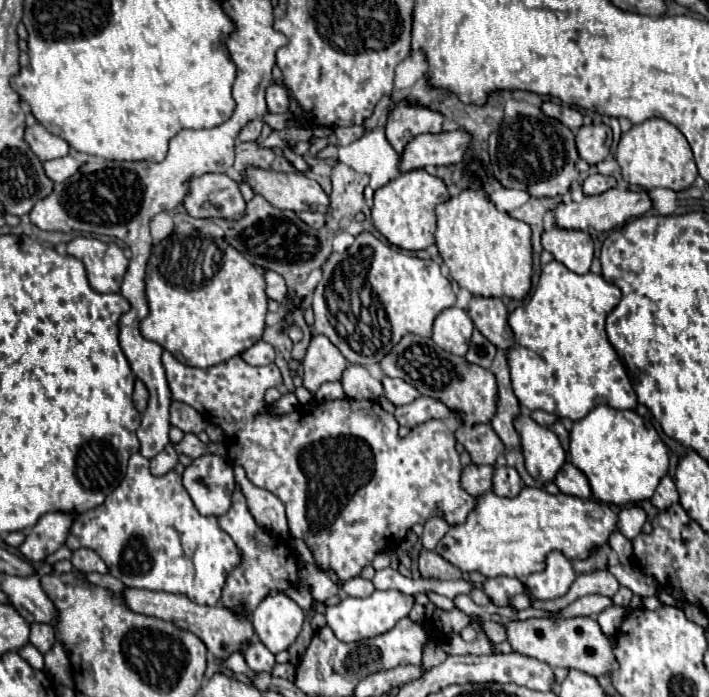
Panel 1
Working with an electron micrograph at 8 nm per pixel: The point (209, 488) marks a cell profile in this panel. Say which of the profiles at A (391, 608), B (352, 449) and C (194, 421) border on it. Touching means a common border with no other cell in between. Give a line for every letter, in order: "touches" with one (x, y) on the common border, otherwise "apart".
A: apart
B: touches (229, 460)
C: apart

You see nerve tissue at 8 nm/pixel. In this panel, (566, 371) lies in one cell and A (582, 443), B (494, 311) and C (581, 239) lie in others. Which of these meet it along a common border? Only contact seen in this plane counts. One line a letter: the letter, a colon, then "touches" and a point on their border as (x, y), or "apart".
A: touches (607, 405)
B: touches (511, 331)
C: touches (570, 269)

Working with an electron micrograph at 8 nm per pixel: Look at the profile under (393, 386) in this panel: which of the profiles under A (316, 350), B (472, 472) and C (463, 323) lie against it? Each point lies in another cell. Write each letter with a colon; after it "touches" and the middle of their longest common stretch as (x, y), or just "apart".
A: apart
B: apart
C: apart

